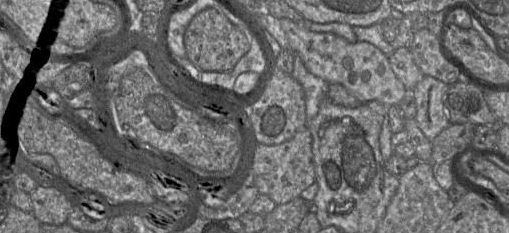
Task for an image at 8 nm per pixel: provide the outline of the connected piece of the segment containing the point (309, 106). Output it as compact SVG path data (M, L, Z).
M299 55L294 56L294 66L291 76L301 84L304 90L306 115L307 115L307 128L308 128L308 122L311 121L317 115L322 100L325 97L327 97L329 83L323 80L322 78L317 77L312 73L310 73L305 67Z

